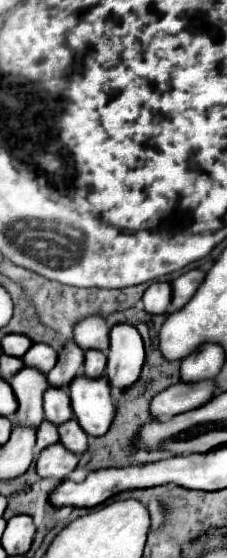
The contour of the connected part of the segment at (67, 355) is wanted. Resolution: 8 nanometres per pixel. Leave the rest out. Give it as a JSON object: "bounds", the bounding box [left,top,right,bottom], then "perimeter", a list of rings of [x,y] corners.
{"bounds":[48,342,84,386],"perimeter":[[[66,342],[64,348],[58,352],[58,362],[56,366],[48,372],[48,382],[50,386],[66,386],[76,378],[82,370],[84,362],[84,350],[76,342]]]}

